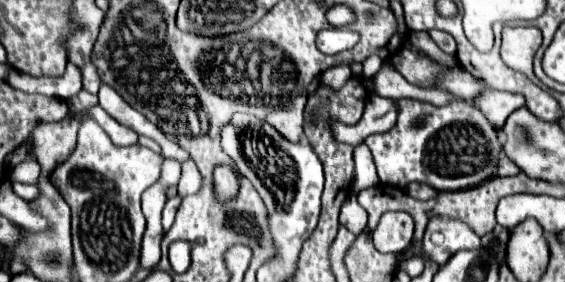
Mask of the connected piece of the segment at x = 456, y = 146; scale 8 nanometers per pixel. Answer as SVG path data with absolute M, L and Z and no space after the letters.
M400 98L396 100L396 108L398 108L396 126L384 134L372 134L366 138L366 146L374 156L374 164L378 168L382 184L406 188L406 184L410 182L422 182L442 192L442 190L472 188L496 176L502 158L502 142L498 138L496 126L486 120L486 116L472 100L452 98L444 106L432 106L420 100Z

